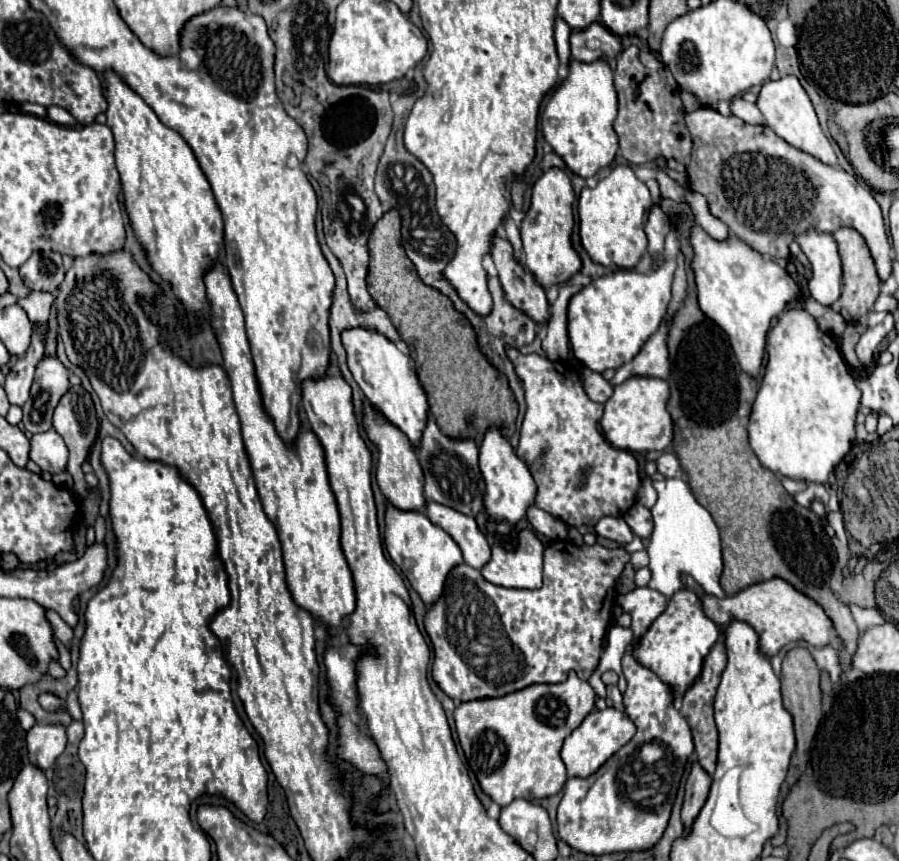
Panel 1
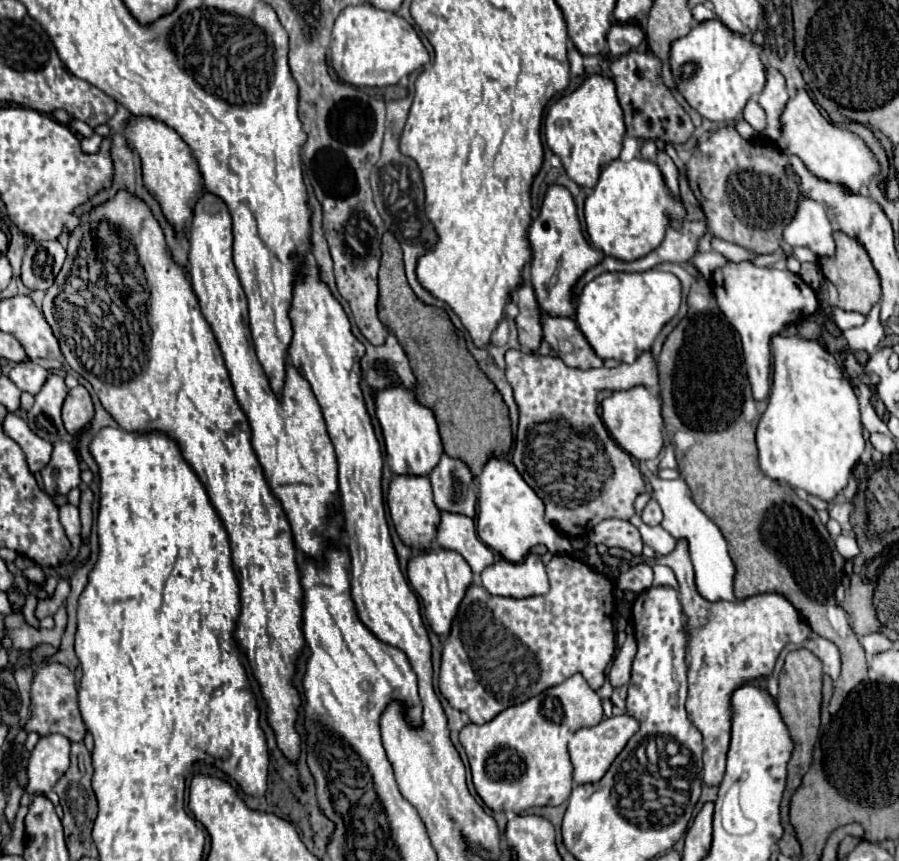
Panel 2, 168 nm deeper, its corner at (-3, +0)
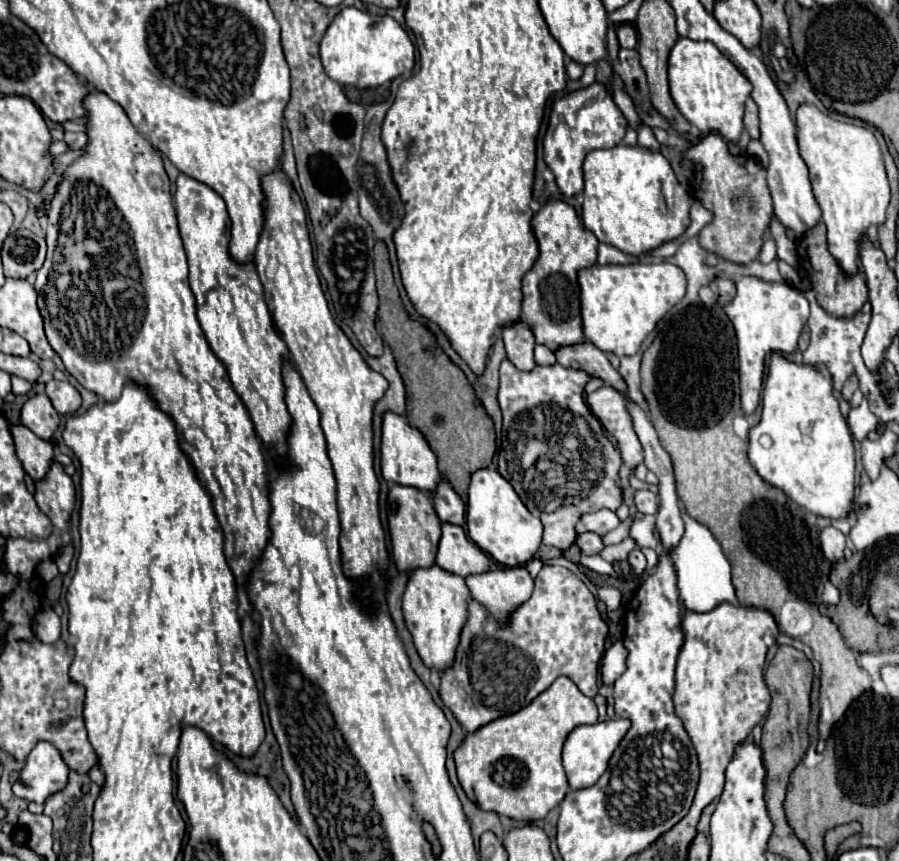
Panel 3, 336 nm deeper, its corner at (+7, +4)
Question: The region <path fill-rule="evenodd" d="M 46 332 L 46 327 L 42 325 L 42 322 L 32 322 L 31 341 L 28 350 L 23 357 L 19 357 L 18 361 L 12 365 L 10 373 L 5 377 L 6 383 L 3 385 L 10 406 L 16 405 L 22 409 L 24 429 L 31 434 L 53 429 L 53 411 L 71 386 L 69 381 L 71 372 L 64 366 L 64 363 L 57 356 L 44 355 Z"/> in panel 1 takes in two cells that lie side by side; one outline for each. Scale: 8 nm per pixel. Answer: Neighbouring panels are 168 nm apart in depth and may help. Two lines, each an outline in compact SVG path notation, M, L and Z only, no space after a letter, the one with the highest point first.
M32 322L31 341L28 350L12 365L10 373L5 377L6 383L4 383L3 388L10 406L16 405L21 408L29 400L34 370L44 355L46 332L46 327L42 325L42 322Z
M57 356L41 357L34 370L29 400L21 407L26 431L36 434L53 429L53 411L70 389L70 375Z

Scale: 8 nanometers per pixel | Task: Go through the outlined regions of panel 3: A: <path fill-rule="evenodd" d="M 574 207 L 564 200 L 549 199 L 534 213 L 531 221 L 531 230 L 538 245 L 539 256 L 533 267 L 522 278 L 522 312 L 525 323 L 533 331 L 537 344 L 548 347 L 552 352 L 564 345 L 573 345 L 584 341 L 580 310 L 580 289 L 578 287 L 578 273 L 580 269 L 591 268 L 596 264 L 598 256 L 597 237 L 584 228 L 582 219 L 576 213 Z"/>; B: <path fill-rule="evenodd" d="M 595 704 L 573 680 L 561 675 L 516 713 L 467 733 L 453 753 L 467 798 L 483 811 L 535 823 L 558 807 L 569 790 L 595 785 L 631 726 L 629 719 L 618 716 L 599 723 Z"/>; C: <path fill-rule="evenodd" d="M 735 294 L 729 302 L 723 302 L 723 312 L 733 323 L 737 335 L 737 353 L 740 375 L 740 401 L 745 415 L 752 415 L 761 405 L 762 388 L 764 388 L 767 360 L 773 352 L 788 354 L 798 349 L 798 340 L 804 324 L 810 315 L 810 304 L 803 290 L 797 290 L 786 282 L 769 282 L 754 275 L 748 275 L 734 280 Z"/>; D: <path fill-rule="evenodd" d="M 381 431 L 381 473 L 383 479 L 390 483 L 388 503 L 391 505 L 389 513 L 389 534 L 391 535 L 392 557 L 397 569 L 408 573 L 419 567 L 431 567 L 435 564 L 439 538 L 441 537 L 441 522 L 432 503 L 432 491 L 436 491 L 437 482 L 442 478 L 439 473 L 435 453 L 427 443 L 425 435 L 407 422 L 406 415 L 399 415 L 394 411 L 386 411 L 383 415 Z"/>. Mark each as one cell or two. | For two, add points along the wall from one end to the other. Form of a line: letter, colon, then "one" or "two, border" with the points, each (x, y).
A: one
B: two, border (597, 722), (579, 724), (564, 738), (561, 749), (561, 764), (570, 789)
C: one
D: two, border (390, 483), (396, 482), (401, 485), (415, 486), (430, 495)

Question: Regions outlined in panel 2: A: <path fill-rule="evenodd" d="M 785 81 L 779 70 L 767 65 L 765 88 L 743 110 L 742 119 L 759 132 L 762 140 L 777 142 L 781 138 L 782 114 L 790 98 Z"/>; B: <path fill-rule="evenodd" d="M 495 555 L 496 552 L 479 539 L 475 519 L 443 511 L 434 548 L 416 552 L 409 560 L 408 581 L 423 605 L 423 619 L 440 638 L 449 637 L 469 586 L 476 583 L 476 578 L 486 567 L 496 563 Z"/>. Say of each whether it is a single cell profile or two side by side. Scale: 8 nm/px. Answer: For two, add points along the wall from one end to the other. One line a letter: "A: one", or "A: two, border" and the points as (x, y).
A: two, border (757, 97), (757, 102), (766, 117), (766, 126), (759, 133)
B: two, border (435, 545), (447, 550), (454, 550), (476, 577)

